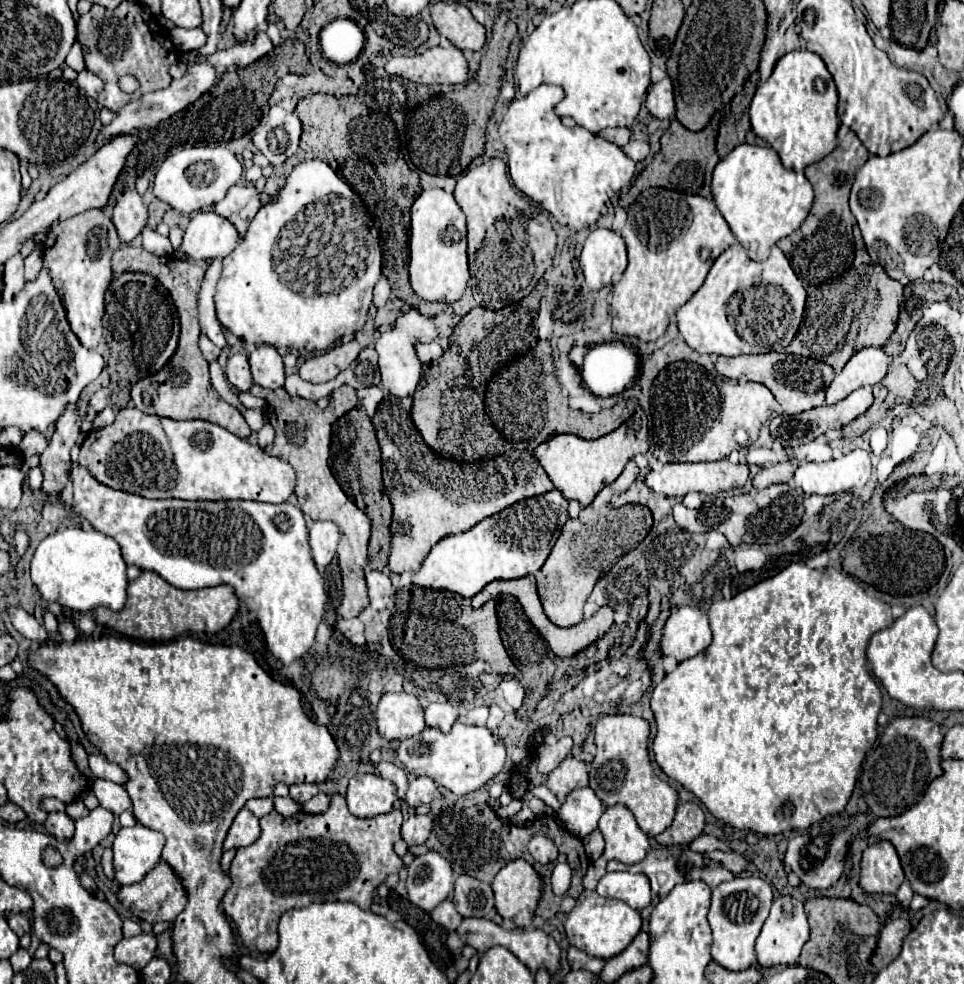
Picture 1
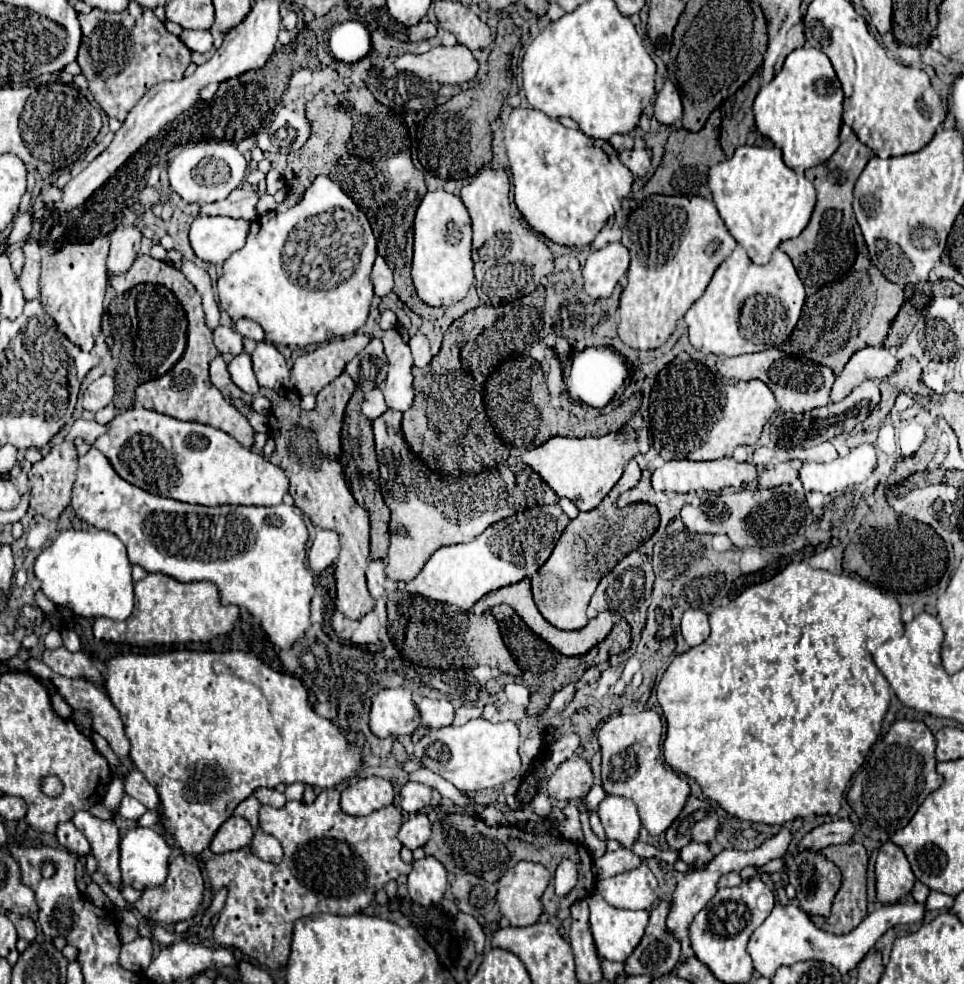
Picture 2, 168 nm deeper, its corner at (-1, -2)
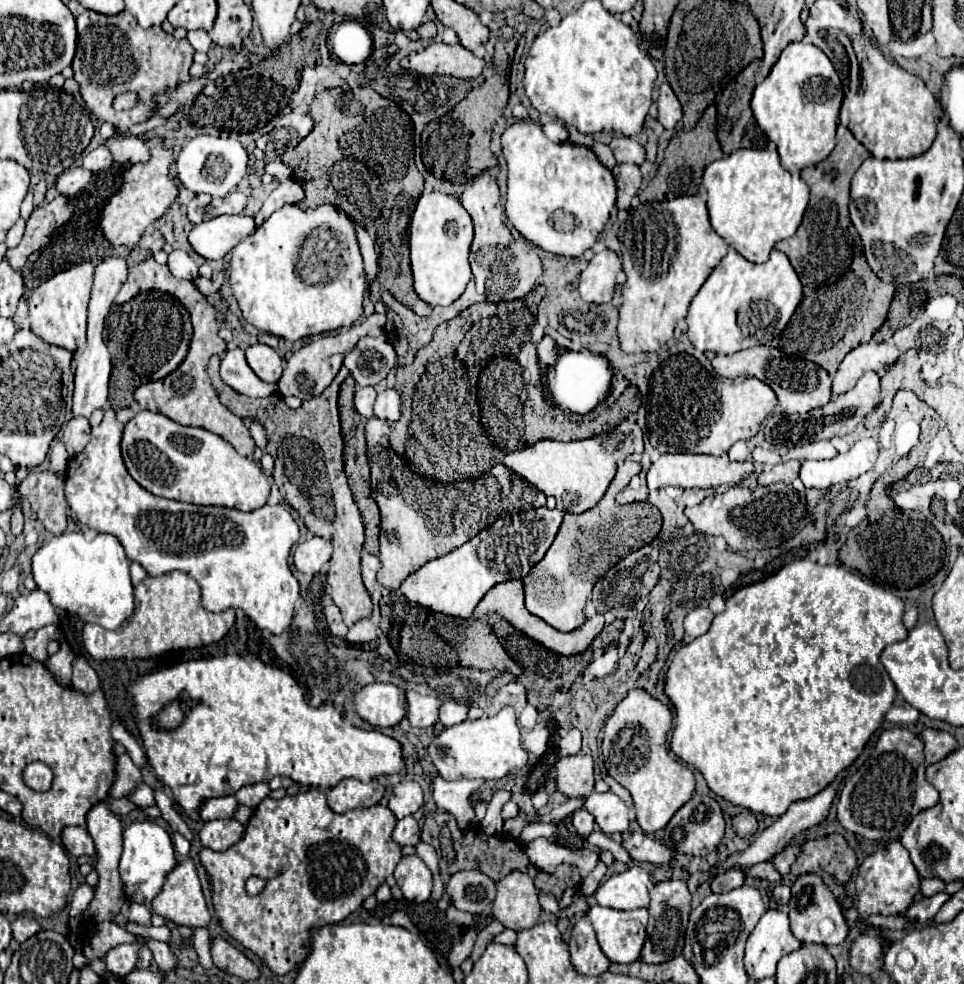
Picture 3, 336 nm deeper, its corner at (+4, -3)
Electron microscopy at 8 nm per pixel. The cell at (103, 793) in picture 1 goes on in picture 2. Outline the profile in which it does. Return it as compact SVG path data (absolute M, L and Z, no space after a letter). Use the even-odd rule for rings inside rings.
M128 794L122 798L120 810L118 810L118 814L120 814L122 818L136 820L136 818L140 818L144 812L146 812L146 806L144 806L142 802L138 802L136 798L132 798L132 796L128 796Z

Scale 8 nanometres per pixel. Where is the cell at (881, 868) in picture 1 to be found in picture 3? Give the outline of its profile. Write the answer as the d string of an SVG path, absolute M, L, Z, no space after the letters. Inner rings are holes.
M893 841L877 853L871 853L861 865L855 879L857 885L857 911L865 919L869 915L901 915L909 909L915 895L919 893L921 877L909 859L909 851Z

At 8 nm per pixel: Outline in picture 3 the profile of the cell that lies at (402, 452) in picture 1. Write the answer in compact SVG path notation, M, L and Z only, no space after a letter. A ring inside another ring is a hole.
M377 417L367 419L365 437L371 465L371 493L381 509L381 569L377 581L389 591L399 589L427 561L461 547L497 519L545 505L545 495L539 489L501 463L475 479L447 483L447 489L425 489L423 481L407 465L395 465L397 455L389 447L389 425L385 421Z

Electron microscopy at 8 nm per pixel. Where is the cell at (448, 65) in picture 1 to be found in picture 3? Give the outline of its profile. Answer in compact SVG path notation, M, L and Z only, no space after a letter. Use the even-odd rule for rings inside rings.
M431 43L421 53L407 55L401 61L403 69L421 73L421 75L451 75L459 79L475 79L485 67L485 59L475 57L463 45L445 45Z

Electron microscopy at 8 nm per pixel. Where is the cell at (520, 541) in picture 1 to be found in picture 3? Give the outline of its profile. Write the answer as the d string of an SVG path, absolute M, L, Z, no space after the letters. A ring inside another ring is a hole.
M547 507L519 511L505 519L497 519L465 545L425 563L403 581L399 591L411 603L417 603L431 611L469 619L477 603L487 595L491 587L509 579L523 579L531 567L543 559L557 535L561 519L563 511Z

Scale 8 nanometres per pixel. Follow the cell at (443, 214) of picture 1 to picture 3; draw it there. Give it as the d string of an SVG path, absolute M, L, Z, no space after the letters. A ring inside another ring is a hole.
M423 193L417 201L409 225L411 267L417 295L429 305L451 305L457 301L471 275L469 247L473 241L473 223L459 199L445 193Z

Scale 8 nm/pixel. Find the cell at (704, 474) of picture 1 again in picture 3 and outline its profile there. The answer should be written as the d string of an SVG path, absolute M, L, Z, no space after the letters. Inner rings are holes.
M665 453L661 455L647 471L647 483L649 489L659 489L667 485L683 487L683 489L709 489L709 487L719 487L719 485L737 485L741 479L749 477L753 473L753 463L739 463L739 461L729 461L727 455L715 457L715 455L695 455L695 453Z

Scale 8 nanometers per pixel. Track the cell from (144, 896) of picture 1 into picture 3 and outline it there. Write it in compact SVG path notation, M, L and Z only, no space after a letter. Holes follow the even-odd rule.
M185 859L171 871L163 891L153 901L153 913L163 915L175 925L193 929L209 925L211 915L191 859Z

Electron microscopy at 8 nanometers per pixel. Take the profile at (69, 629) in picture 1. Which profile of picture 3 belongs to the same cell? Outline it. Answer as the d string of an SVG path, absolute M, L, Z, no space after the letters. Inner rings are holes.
M61 643L61 649L53 657L49 657L45 665L61 685L71 685L71 661L73 661L73 651L69 649L67 643Z

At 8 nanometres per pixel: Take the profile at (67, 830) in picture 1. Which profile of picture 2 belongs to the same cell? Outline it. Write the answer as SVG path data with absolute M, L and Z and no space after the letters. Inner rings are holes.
M60 822L56 828L56 838L70 852L78 852L80 856L86 856L90 852L90 844L86 836L72 822Z

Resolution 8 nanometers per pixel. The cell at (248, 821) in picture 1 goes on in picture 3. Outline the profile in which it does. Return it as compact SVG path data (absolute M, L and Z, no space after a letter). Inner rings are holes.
M215 819L207 821L205 827L199 833L199 839L203 847L209 847L213 851L225 851L231 845L235 845L245 833L245 827L235 819Z

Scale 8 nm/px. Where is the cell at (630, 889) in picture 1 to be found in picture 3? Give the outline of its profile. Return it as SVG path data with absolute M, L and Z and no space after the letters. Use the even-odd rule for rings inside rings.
M639 865L629 867L625 873L609 877L595 891L595 899L603 907L611 909L639 909L649 905L651 879Z

